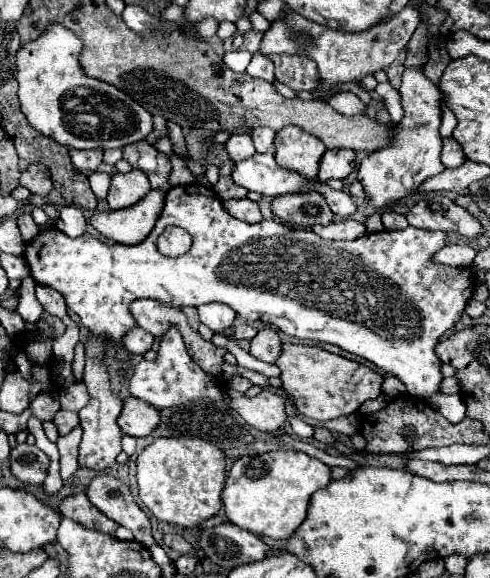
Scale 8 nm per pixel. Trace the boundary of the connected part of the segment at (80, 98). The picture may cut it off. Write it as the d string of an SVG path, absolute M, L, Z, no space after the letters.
M58 23L48 25L36 41L20 45L16 53L16 79L20 83L18 97L30 125L34 125L34 129L40 129L40 133L56 139L60 145L68 145L72 149L122 149L124 145L146 139L152 131L152 115L118 87L88 77L80 67L80 51L82 41Z

